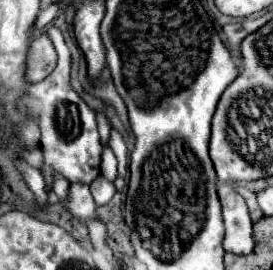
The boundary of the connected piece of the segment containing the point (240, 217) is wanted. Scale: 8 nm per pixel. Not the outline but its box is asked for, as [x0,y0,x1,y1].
[217,182,253,254]

